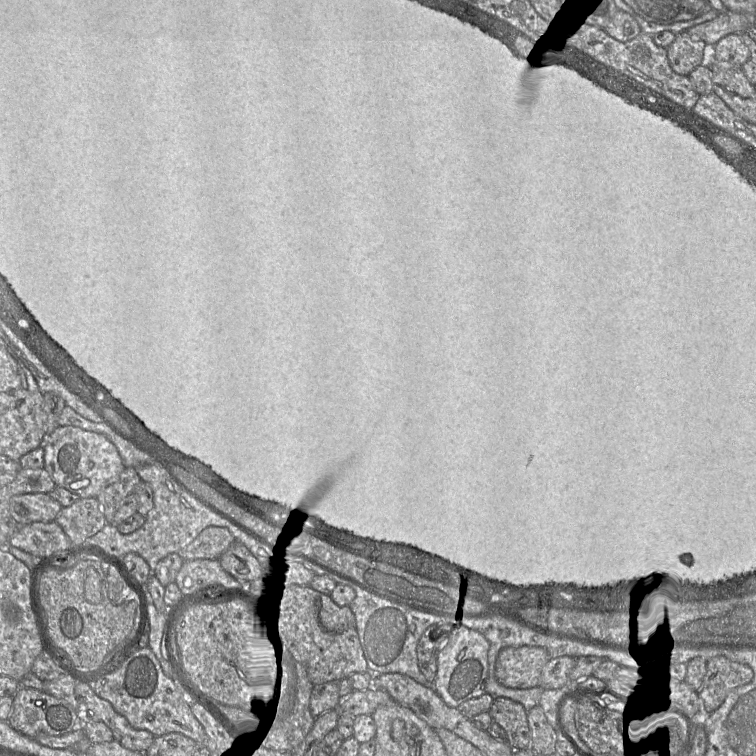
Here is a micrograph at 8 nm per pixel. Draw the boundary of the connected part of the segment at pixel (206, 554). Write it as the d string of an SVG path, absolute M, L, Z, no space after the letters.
M210 526L182 551L184 560L219 559L219 557L234 543L233 535L224 527Z

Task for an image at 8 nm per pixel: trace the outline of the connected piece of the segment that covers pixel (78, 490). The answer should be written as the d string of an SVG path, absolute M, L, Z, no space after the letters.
M59 426L46 435L44 469L56 486L63 487L80 498L96 498L126 468L115 445L104 435L74 426Z

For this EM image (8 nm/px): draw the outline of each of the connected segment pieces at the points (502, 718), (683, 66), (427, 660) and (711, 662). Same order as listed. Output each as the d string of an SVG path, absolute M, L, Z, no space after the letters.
M497 698L489 710L493 720L502 727L514 750L531 750L531 731L528 711L520 703L508 698Z
M683 31L676 35L675 40L667 48L668 59L672 69L681 75L689 75L696 67L702 64L704 58L708 58L708 48L715 45L707 45L703 40L695 40Z
M449 624L431 625L418 641L418 665L429 685L433 683L437 674L438 652L454 627Z
M724 656L707 660L707 671L702 686L698 690L702 713L715 711L736 688L753 679L753 670L746 664Z

